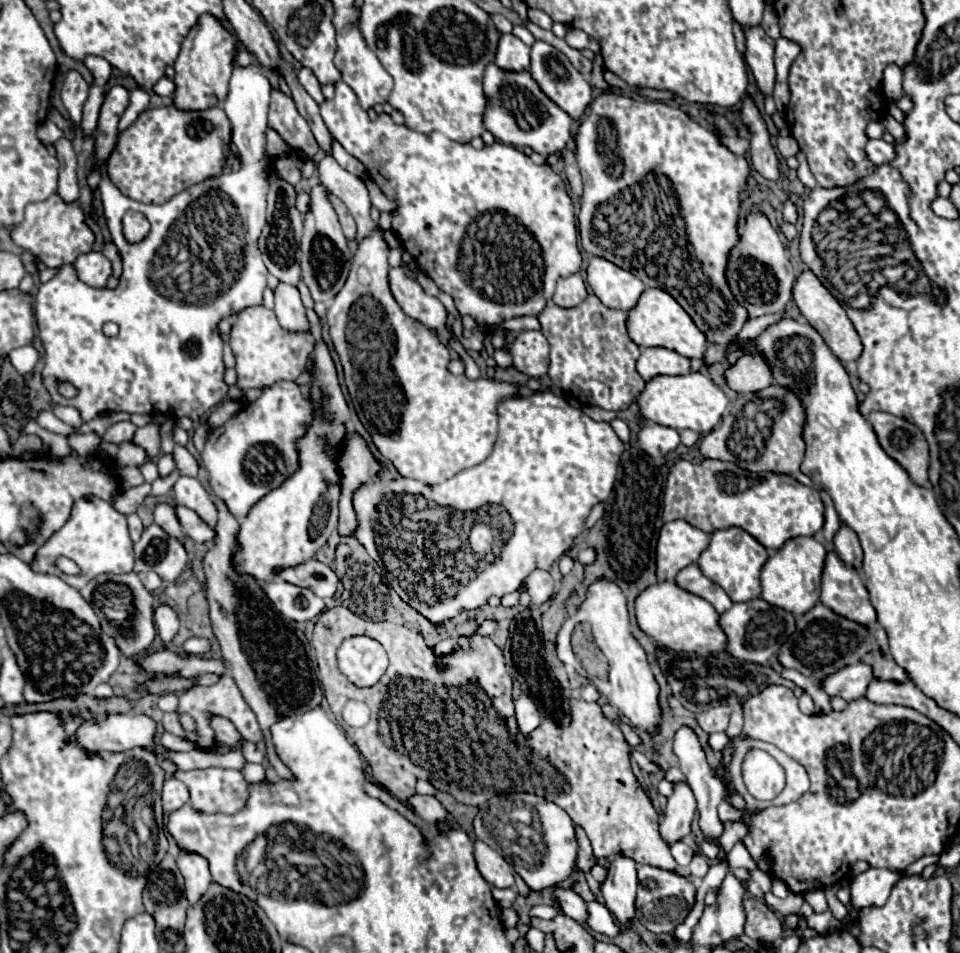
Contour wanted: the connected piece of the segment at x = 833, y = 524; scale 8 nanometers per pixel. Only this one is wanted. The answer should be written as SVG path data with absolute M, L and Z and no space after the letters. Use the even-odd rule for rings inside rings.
M822 492L822 500L824 500L824 506L826 506L826 512L824 512L826 522L824 522L824 528L822 528L822 540L826 544L830 544L834 540L834 536L836 536L836 532L840 530L840 518L838 518L830 498L826 496L826 492Z

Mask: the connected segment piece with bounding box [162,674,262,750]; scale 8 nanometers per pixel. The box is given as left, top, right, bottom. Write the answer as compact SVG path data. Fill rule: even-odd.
M224 674L224 676L220 678L220 682L214 684L214 686L194 686L194 688L190 688L190 690L182 692L182 694L180 694L178 708L176 708L174 712L164 714L162 726L164 726L164 730L168 730L168 732L172 732L172 734L176 734L176 736L194 740L200 750L206 750L206 748L214 746L214 742L216 742L216 740L214 740L214 732L212 732L212 728L210 728L210 718L208 718L208 714L220 714L220 716L232 720L232 724L236 726L236 730L242 732L242 738L246 738L246 740L252 740L252 742L260 742L260 740L262 740L262 732L260 732L260 728L258 728L256 714L254 714L254 712L248 708L248 704L244 702L244 698L242 698L242 694L240 694L240 690L238 690L238 686L234 684L234 680L232 680L230 674ZM182 714L188 714L188 716L194 718L194 722L196 722L196 730L194 730L194 732L188 732L188 730L182 728L182 724L180 724L180 716L182 716Z

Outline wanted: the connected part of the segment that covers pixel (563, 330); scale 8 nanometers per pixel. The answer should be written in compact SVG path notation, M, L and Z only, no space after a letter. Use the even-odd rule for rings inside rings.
M588 294L588 298L578 304L576 308L560 308L552 304L552 300L546 304L546 308L538 316L540 330L546 336L550 344L550 368L548 376L554 386L562 388L566 394L576 398L584 406L600 406L604 410L626 410L638 394L644 390L646 382L636 372L636 360L640 356L640 348L632 342L628 336L628 314L622 310L606 308L594 294Z

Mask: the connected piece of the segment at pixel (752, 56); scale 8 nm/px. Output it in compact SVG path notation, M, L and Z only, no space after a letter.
M762 26L744 28L746 52L744 58L758 82L758 88L768 96L774 90L774 40L768 38Z

